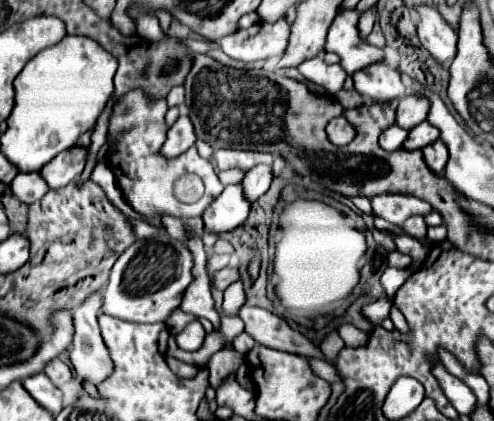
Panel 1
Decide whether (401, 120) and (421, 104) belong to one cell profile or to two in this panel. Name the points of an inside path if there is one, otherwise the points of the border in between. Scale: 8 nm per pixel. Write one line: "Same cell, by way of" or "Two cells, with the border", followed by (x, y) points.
Same cell, by way of (411, 111)

